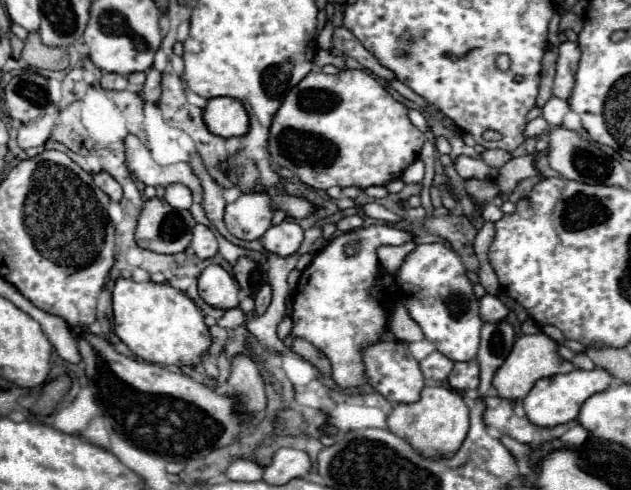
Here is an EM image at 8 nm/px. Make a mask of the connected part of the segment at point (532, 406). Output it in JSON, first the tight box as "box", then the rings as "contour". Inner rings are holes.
{"box":[524,368,612,428],"contour":[[[594,368],[594,370],[572,370],[570,374],[558,374],[552,378],[542,378],[536,382],[536,386],[530,390],[530,394],[524,398],[524,410],[526,418],[534,422],[536,426],[554,428],[558,424],[566,424],[570,420],[576,420],[580,406],[596,392],[606,390],[612,384],[612,376],[606,370]]]}

